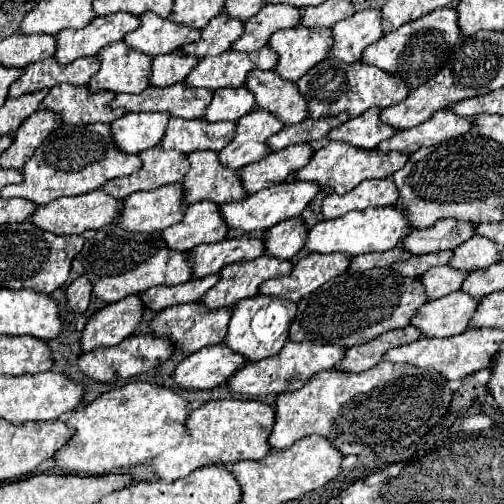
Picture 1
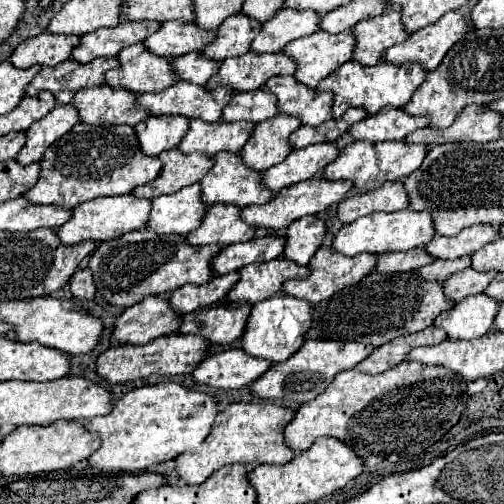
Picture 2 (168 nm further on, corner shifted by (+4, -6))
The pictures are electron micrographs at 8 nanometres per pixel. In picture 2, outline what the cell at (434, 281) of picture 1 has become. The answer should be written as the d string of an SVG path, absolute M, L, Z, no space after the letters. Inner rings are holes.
M465 269L457 275L451 275L447 281L443 281L445 285L445 295L449 299L455 299L455 301L461 301L469 295L477 295L477 293L483 293L487 289L487 285L491 283L491 279L495 279L499 271L489 271L489 273L481 273L481 271L475 271L475 269Z

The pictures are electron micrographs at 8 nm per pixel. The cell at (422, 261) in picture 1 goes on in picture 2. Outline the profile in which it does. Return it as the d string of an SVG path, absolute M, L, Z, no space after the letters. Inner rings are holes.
M459 257L453 261L447 259L437 259L431 265L425 265L423 269L419 269L417 273L421 275L421 279L431 279L431 281L443 281L459 271L465 271L467 267L471 267L471 257Z

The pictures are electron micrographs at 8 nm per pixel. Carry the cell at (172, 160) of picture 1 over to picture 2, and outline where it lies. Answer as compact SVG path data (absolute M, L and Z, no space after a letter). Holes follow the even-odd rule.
M171 149L171 151L163 151L159 155L163 169L161 175L141 187L133 189L133 195L137 197L159 197L159 195L169 195L169 193L177 193L179 189L199 183L199 179L203 179L203 175L207 175L207 171L211 169L211 157L209 155L199 155L199 153L191 153L191 155L183 155L179 149Z

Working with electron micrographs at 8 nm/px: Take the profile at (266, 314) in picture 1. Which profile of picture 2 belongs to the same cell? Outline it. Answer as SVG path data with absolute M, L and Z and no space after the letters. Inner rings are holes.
M277 295L255 303L247 329L243 333L243 351L247 351L253 357L269 359L273 363L289 359L305 343L305 335L311 329L311 315L313 315L311 303L289 295Z

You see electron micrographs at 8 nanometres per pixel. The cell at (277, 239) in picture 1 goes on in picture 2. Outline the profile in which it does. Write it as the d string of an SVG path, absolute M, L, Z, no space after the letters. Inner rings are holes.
M301 217L287 229L287 247L283 257L297 265L307 265L325 237L325 223L317 217Z

